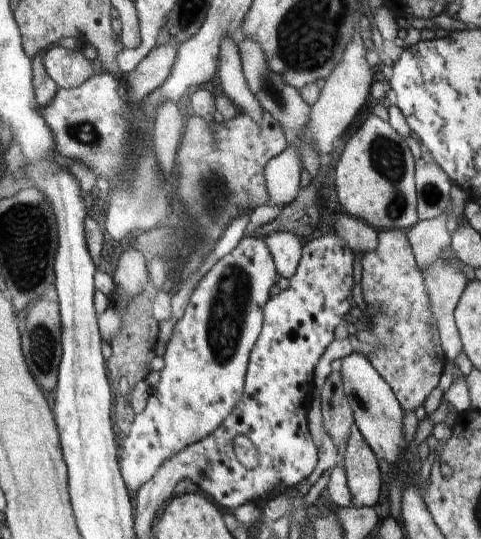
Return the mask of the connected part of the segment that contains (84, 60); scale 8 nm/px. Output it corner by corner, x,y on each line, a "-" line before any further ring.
52,47
43,52
42,63
59,88
71,89
83,85
95,73
89,55
88,50

